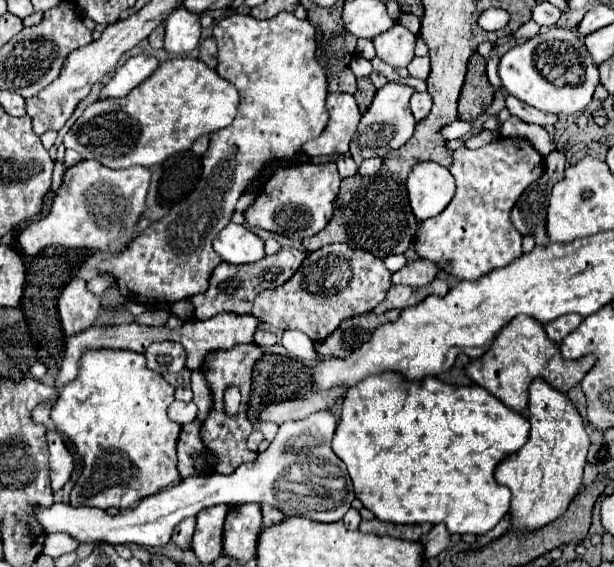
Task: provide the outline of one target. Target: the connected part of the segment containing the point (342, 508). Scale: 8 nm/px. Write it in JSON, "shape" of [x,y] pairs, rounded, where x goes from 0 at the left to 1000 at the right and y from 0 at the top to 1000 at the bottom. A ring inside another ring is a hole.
{"shape":[[[536,723],[513,727],[487,744],[464,744],[454,751],[454,762],[438,790],[425,797],[415,815],[393,818],[376,840],[344,832],[298,843],[288,857],[233,878],[217,899],[194,903],[187,910],[164,896],[119,896],[112,889],[90,885],[80,896],[57,892],[57,914],[77,942],[106,938],[129,959],[178,956],[184,963],[207,956],[265,963],[279,952],[282,931],[298,914],[318,910],[331,896],[376,885],[435,885],[458,899],[464,910],[497,910],[513,921],[549,921],[572,896],[578,871],[562,818],[539,794],[546,751],[549,741]]]}

